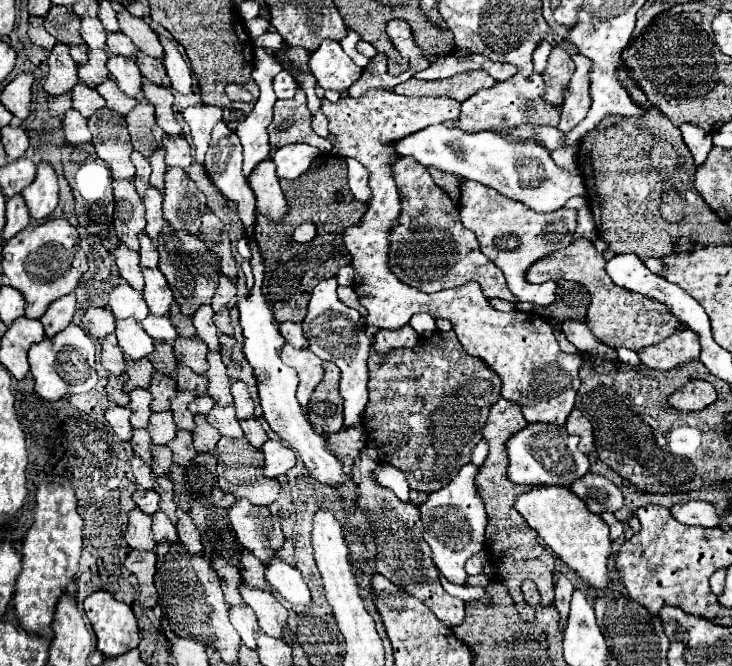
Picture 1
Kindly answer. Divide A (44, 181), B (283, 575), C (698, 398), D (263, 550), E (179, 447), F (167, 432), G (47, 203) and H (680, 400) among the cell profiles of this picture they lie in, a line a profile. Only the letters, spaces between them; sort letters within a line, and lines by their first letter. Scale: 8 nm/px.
A G
B
C H
D
E
F

